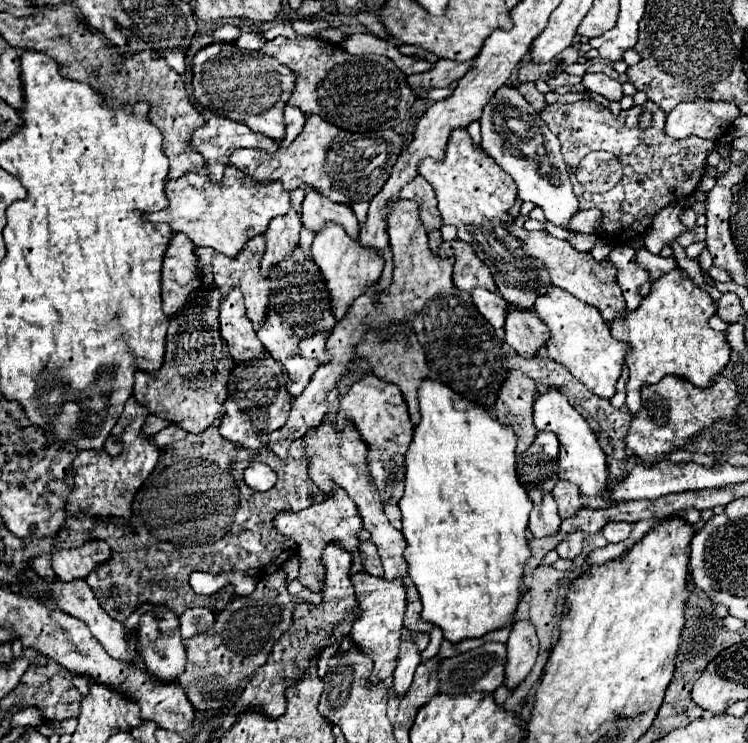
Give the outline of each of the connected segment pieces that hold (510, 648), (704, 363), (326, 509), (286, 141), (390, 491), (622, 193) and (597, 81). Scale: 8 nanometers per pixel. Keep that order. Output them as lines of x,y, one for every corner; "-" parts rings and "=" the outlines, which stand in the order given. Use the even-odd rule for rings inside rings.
517,620
511,626
511,636
507,640
507,676
505,684
515,688
527,672
533,668
539,652
539,640
531,620
=
673,268
649,284
649,294
641,300
641,304
635,310
619,314
611,322
611,334
629,344
625,362
631,372
627,382
627,408
631,414
641,408
639,390
645,382
653,384
665,374
677,374
695,386
705,388
711,384
713,376
725,368
731,352
725,332
717,332
709,326
709,318
715,308
713,298
689,280
687,272
=
333,486
333,490
329,494
325,494
325,498
319,504
309,506
307,510
301,512
279,512
273,518
273,526
279,530
279,534
295,540
299,556
301,556
301,572
299,572
299,580
303,586
321,592
323,588
323,570
321,568
321,548
325,548
325,544
329,544
331,540
337,540
343,548
349,548
349,552
353,552
353,572
357,574
363,570
361,564
361,556
359,556
359,540
357,540
357,532
363,528
361,518
357,516
357,506
353,504
353,500
339,488
=
287,104
284,109
284,120
287,125
286,135
281,144
289,146
297,138
297,134
301,133
306,117
299,108
=
365,372
361,380
353,382
347,388
347,392
339,398
339,402
341,402
339,418
337,418
339,428
343,428
347,420
351,420
369,446
369,472
373,476
381,502
397,504
403,492
401,460
405,456
405,448
409,446
411,432
413,432
413,422
409,418
407,404
401,390
395,384
385,382
375,374
=
579,100
569,104
555,102
555,104
545,104
539,116
561,142
561,154
567,164
569,180
573,184
579,210
589,210
589,208
601,210
601,222
597,226
599,230
597,234
611,246
627,246
629,242
633,242
635,238
647,232
655,214
661,208
691,196
705,174
709,152
715,148
713,140
705,140
699,136
689,136
681,140
665,136
663,128
667,114
651,100
647,100
643,106
631,106
629,110
621,110
619,116
613,116
609,108
603,108
595,100
-
643,110
653,112
653,126
649,130
641,130
637,126
637,116
=
583,74
581,84
585,86
585,90
595,92
595,94
601,94
607,100
621,100
621,96
623,96
621,82
611,80
605,74

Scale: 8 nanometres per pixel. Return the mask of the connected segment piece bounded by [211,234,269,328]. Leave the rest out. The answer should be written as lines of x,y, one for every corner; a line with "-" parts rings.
257,234
253,236
245,250
239,252
235,258
229,258
229,256
223,256
219,252
213,254
211,258
211,266
213,266
213,276
215,276
215,282
217,282
217,288
221,288
221,294
229,292
229,286
237,286
241,288
243,296
245,296
245,306
247,306
247,316
249,320
255,324
255,328
259,326
259,322
263,320
265,316
265,308
269,306
269,280
261,274
261,256
263,256
263,250
265,250
265,236
263,234

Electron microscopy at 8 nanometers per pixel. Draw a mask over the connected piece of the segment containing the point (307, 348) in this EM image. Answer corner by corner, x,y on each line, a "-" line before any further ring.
319,334
319,336
313,336
313,338
303,340
303,342
301,342
301,354
307,356
307,358
317,358
319,364
327,362
327,360
329,360
329,356
325,354
327,336
329,336
329,334

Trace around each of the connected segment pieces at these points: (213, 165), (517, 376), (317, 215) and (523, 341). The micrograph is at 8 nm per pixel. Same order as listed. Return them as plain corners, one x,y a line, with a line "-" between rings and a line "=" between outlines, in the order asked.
211,116
197,132
193,132
189,148
197,150
207,166
207,176
217,182
223,178
223,168
229,164
229,156
235,148
261,148
277,150
277,142
251,132
243,122
235,122
223,116
=
509,368
495,402
499,422
513,426
517,434
517,454
531,446
537,436
533,428
533,396
537,396
537,384
517,368
=
305,188
305,200
303,200
303,210
301,210
303,226
317,232
323,222
333,220
345,228
345,232
353,238
359,236
359,222
353,214
353,210
347,204
333,202
325,198
321,192
315,188
=
509,304
505,314
505,342
521,356
539,354
545,346
545,336
549,336
545,322
531,310

